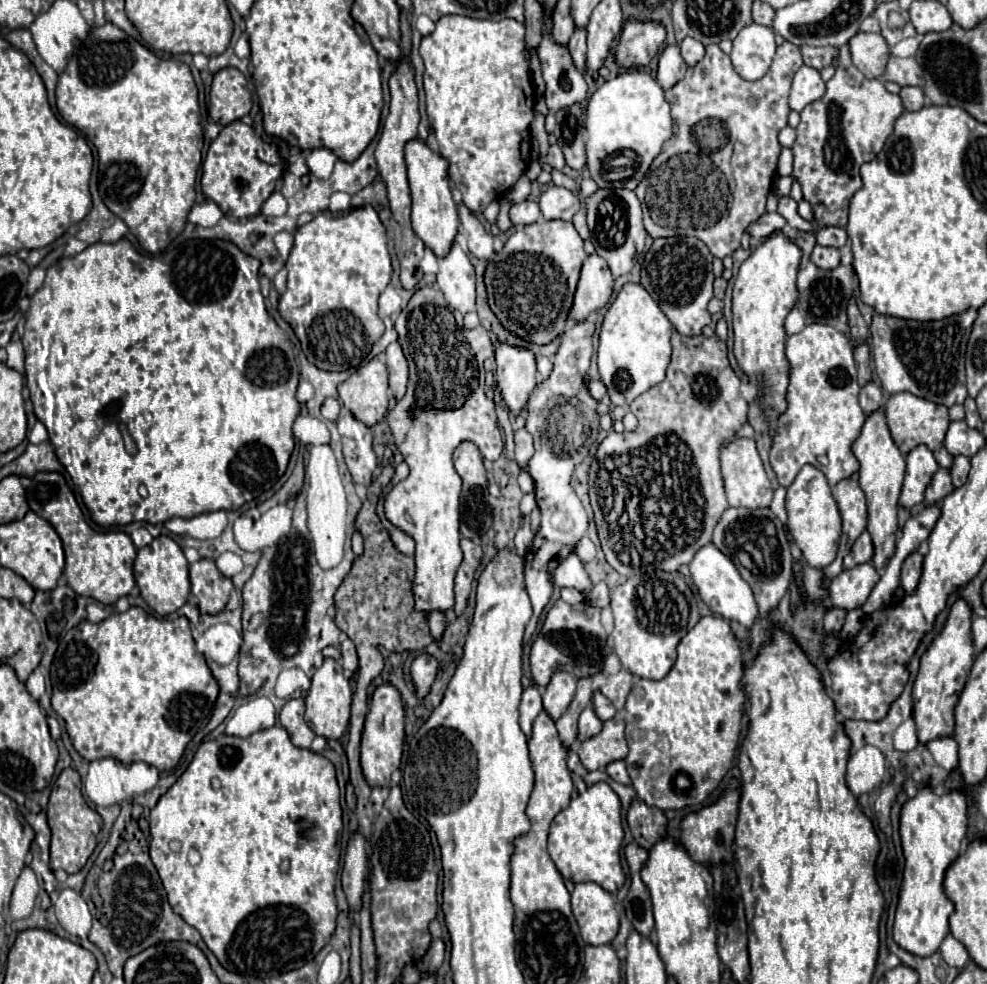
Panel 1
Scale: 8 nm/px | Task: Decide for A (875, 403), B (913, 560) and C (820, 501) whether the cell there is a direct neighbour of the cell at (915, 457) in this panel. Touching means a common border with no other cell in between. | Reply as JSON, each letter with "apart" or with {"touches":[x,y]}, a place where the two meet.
{"A":"apart","B":"apart","C":"apart"}

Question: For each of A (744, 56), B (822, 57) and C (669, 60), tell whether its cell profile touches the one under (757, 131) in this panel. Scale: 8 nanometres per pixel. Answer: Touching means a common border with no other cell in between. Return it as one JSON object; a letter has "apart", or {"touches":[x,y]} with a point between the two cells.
{"A":{"touches":[751,80]},"B":{"touches":[801,56]},"C":{"touches":[678,81]}}

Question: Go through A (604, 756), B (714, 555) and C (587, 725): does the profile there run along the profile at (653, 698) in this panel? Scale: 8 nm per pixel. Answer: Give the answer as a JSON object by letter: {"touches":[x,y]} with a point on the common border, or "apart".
{"A":{"touches":[625,737]},"B":{"touches":[719,615]},"C":"apart"}

